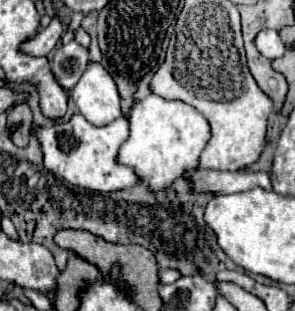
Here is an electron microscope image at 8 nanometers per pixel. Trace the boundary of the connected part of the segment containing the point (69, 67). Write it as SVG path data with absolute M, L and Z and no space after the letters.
M69 41L65 45L59 45L55 59L51 63L53 75L59 81L59 85L67 91L75 87L75 83L81 79L85 67L89 61L89 51L81 47L77 41Z

